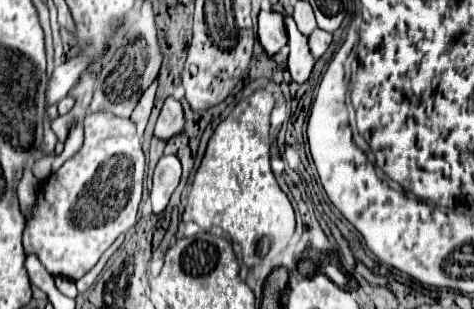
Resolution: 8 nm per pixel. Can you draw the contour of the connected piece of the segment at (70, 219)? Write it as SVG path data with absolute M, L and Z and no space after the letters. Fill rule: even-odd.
M88 113L84 135L80 153L40 183L24 227L26 255L36 255L50 275L74 281L84 277L116 237L136 223L144 179L144 151L132 119Z

